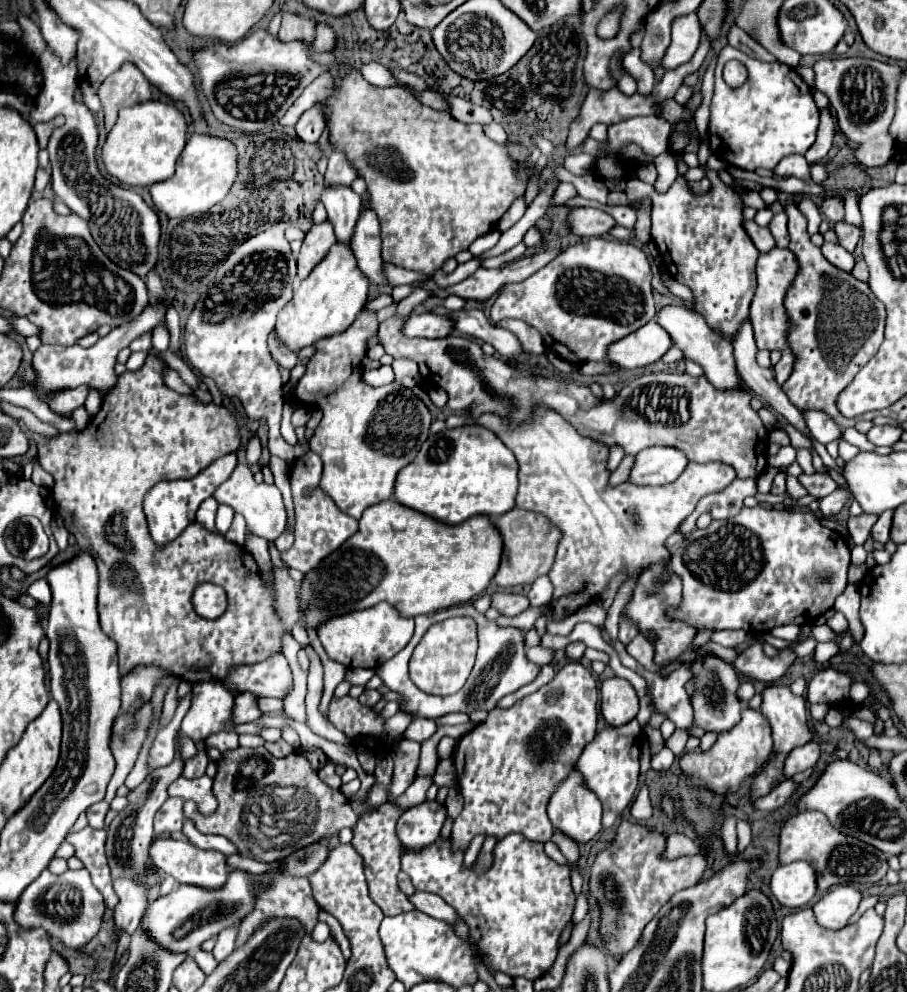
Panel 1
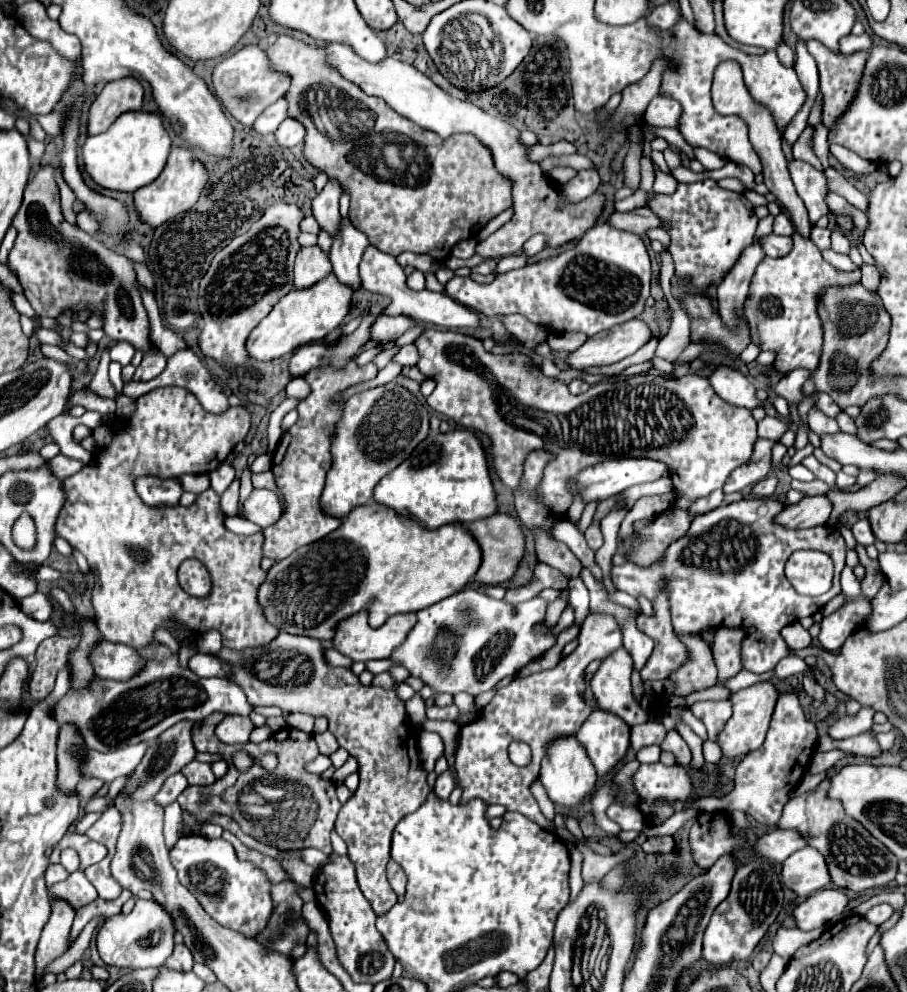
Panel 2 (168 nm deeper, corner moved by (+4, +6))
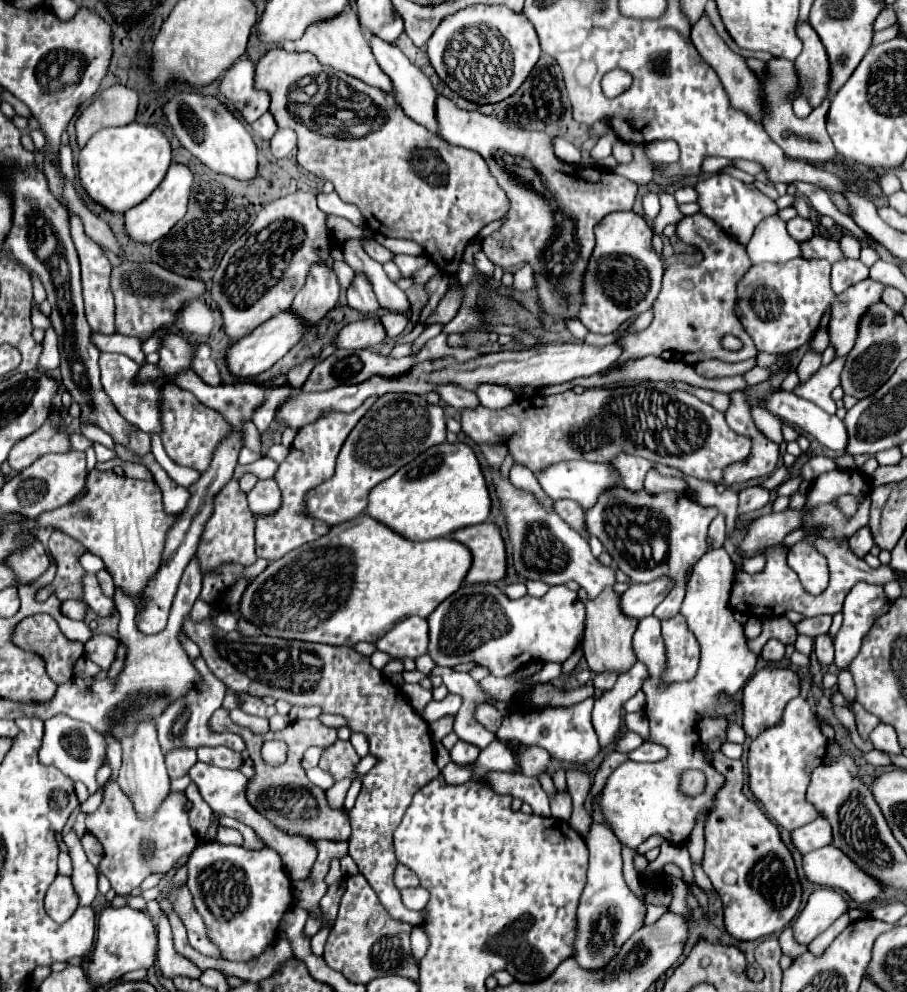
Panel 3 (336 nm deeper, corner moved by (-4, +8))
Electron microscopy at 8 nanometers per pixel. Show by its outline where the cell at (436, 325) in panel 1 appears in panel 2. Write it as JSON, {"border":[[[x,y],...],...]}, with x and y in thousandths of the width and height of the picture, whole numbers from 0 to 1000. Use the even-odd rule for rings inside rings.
{"border":[[[421,318],[410,330],[410,342],[412,344],[434,344],[439,338],[454,332],[456,328],[459,328],[459,324],[452,320],[445,320],[445,318],[437,318],[437,320]]]}

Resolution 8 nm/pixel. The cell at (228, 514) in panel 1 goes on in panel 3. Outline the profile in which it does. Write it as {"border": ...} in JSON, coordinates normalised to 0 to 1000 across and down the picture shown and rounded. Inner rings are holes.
{"border":[[[166,439],[168,458],[176,470],[197,489],[207,492],[221,481],[221,477],[212,472],[194,469],[184,459],[175,439]]]}

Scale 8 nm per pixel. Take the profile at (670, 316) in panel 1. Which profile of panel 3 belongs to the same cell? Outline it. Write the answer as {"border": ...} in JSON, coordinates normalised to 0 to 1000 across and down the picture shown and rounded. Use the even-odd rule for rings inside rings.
{"border":[[[851,394],[842,398],[840,406],[849,412],[849,416],[858,418],[875,430],[882,430],[886,436],[895,439],[917,455],[933,453],[931,426],[922,418],[913,418],[904,410],[900,410],[895,404],[878,400],[875,396]]]}

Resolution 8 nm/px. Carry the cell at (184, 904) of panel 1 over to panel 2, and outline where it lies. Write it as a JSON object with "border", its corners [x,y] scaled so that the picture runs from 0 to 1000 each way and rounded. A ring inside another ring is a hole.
{"border":[[[152,906],[146,920],[126,922],[117,926],[108,941],[108,959],[117,973],[128,973],[137,977],[159,977],[176,975],[192,959],[194,932],[190,922],[172,906]]]}

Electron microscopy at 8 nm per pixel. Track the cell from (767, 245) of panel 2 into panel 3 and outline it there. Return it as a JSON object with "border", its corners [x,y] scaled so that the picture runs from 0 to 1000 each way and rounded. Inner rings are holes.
{"border":[[[900,237],[897,241],[882,245],[886,261],[911,261],[913,265],[924,265],[931,261],[931,255],[922,241],[911,241]]]}

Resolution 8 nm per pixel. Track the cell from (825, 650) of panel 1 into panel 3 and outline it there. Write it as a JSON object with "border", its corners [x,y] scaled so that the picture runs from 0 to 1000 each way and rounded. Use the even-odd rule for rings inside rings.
{"border":[[[946,588],[931,606],[931,628],[920,644],[922,672],[933,674],[950,652],[950,644],[959,638],[964,626],[979,618],[981,606],[972,592]]]}

